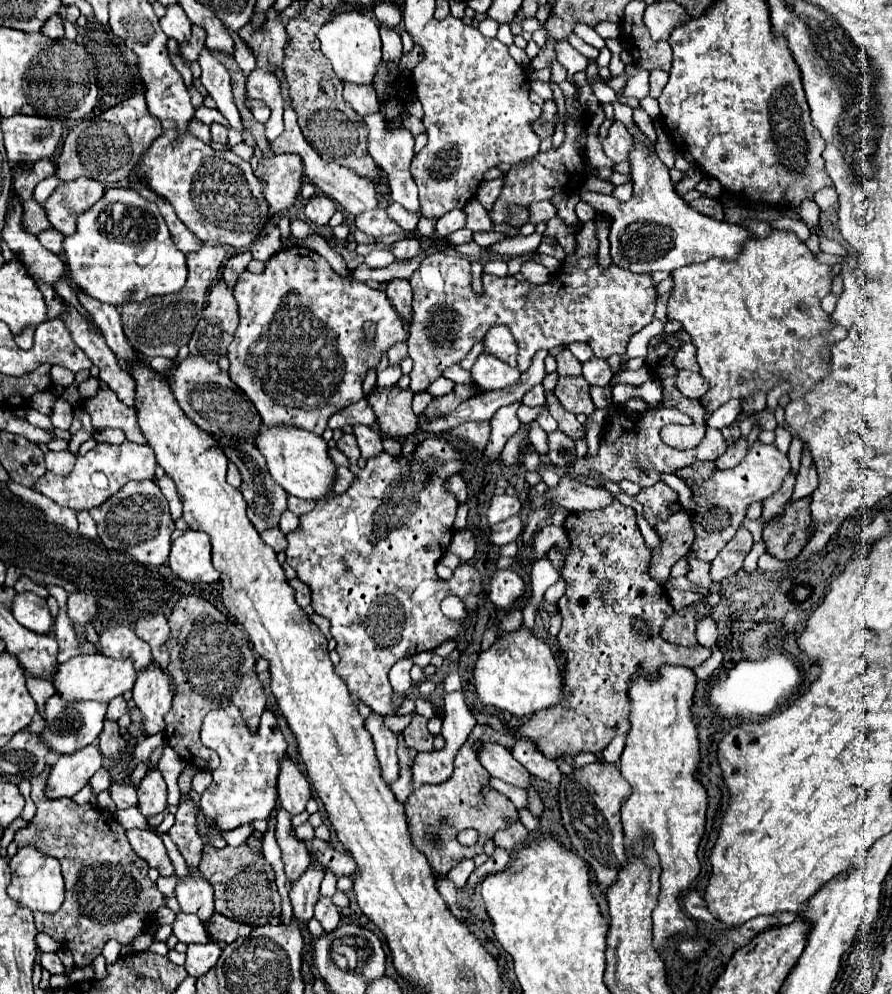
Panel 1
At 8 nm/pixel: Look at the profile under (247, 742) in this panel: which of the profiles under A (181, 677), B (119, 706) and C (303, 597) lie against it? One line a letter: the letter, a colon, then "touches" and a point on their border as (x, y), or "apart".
A: touches (243, 720)
B: apart
C: apart

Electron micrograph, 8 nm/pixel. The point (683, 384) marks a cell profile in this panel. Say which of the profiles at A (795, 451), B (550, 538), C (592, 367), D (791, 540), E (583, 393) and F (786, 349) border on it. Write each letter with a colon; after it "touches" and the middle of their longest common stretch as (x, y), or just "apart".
A: apart
B: apart
C: apart
D: apart
E: apart
F: touches (707, 384)

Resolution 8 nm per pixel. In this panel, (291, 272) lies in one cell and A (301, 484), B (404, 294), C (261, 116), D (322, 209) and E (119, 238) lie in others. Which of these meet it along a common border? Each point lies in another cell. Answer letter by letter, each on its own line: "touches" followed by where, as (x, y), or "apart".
A: touches (293, 427)
B: touches (392, 304)
C: apart
D: apart
E: apart

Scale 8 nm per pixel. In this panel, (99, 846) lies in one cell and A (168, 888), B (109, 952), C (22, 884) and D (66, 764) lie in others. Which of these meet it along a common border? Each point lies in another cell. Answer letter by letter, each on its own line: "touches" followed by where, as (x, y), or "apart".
A: touches (159, 890)
B: touches (110, 940)
C: touches (61, 876)
D: touches (46, 788)

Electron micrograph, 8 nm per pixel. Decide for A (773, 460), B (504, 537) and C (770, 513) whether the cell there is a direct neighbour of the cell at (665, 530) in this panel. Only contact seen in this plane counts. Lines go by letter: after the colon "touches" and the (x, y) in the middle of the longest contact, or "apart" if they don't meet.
A: touches (693, 529)
B: apart
C: apart

